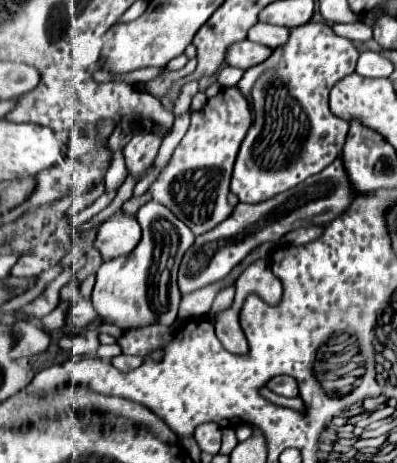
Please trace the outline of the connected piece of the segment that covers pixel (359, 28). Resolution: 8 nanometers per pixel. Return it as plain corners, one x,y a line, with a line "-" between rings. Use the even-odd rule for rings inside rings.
355,21
351,25
333,25
333,31
345,39
351,39
351,41
369,41
373,37
371,27
367,27
361,21

